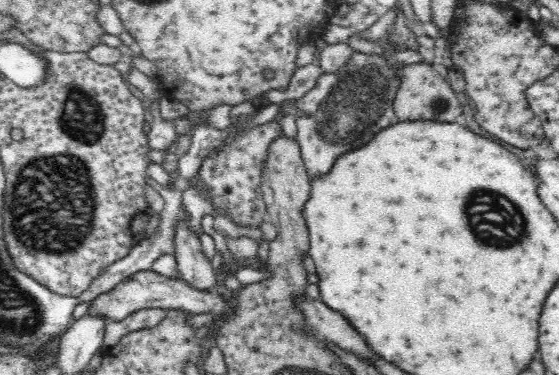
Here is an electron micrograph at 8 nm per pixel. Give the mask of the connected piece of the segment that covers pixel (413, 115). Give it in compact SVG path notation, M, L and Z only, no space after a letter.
M414 63L404 65L396 70L396 77L400 81L400 86L394 94L392 100L392 110L398 120L434 120L445 123L454 123L454 118L463 113L461 95L452 90L450 84L430 64Z

